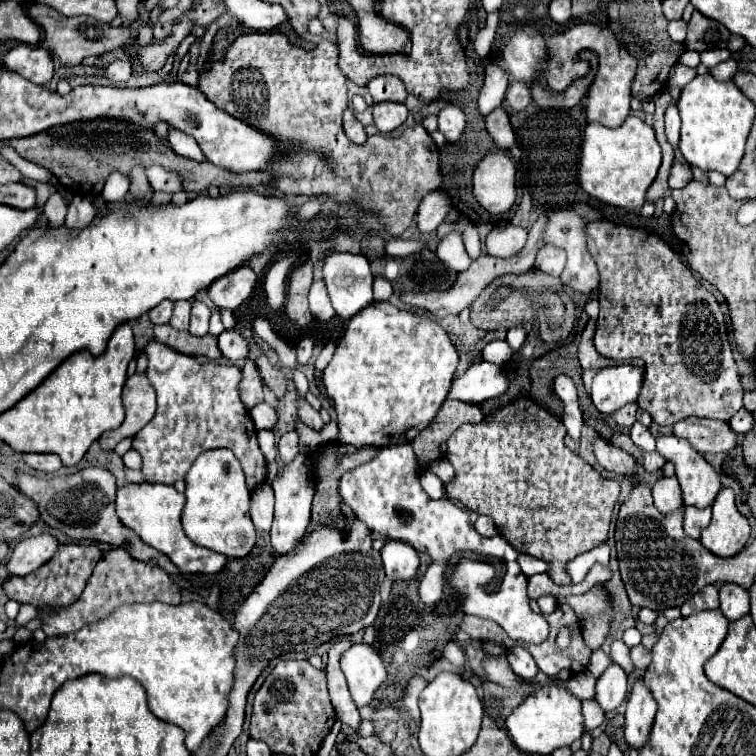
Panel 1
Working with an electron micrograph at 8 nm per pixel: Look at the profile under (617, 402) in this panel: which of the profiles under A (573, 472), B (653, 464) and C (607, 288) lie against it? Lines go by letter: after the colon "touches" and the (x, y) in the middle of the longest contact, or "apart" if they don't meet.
A: apart
B: apart
C: touches (640, 385)

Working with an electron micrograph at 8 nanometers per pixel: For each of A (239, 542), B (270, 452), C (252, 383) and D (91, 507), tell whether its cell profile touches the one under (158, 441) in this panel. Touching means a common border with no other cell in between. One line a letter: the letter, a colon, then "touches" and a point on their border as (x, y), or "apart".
A: touches (234, 456)
B: touches (260, 447)
C: touches (238, 392)
D: apart

